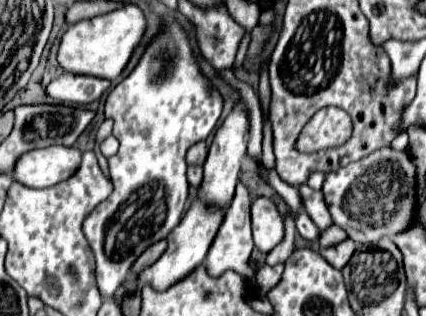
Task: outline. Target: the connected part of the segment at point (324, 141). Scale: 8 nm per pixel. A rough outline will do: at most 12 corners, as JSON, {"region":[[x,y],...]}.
{"region":[[341,108],[319,110],[301,130],[295,148],[317,152],[351,138]]}

